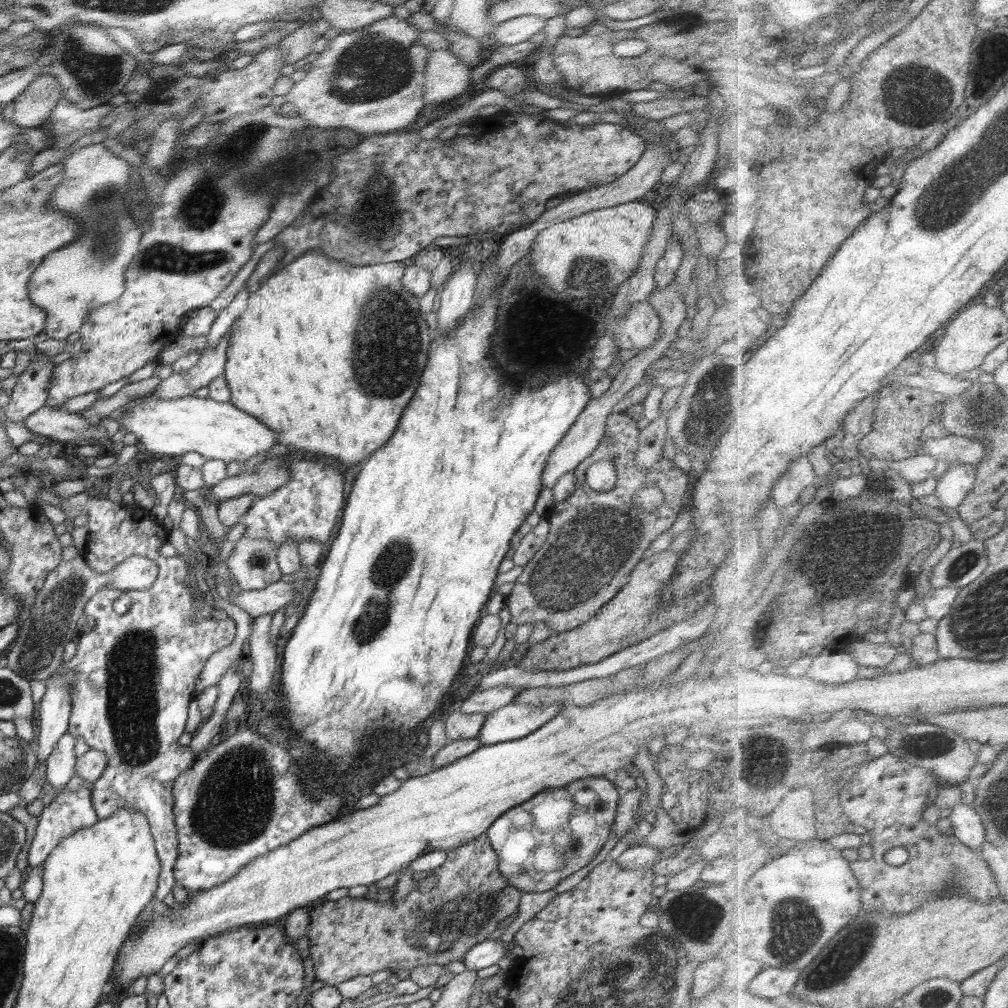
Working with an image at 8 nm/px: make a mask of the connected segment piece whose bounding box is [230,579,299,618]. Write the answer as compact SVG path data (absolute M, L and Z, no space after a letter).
M283 581L272 582L264 590L242 590L230 593L230 600L241 609L244 609L253 618L273 614L284 608L294 600L294 594L299 587L294 588L292 583Z

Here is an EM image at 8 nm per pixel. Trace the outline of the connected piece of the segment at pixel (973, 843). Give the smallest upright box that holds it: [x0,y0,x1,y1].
[950,804,987,850]

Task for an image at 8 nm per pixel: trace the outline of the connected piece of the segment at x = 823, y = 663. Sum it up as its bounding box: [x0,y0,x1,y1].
[810,654,860,684]

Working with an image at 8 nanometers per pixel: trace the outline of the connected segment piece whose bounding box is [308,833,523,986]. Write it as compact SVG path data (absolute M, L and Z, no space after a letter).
M482 834L478 838L474 838L458 848L453 848L451 851L447 851L447 859L442 866L434 868L434 870L426 870L426 872L416 872L413 874L414 882L422 880L422 878L428 878L428 876L436 876L438 883L430 891L411 891L405 898L401 900L391 899L386 902L380 902L377 899L367 899L363 897L351 897L346 896L339 900L321 900L309 907L310 924L308 925L308 938L310 957L314 962L315 978L324 982L326 985L336 986L340 982L345 980L352 980L352 978L360 975L371 975L379 970L391 970L392 973L398 974L398 970L412 970L418 966L424 966L426 964L438 964L444 968L450 963L450 961L463 961L465 952L470 948L476 946L476 944L484 942L487 938L490 938L491 933L498 928L498 924L502 920L506 920L508 916L512 916L514 912L518 911L518 903L520 897L523 895L522 890L508 884L508 880L500 874L498 870L498 855L490 844L490 839L487 834Z

